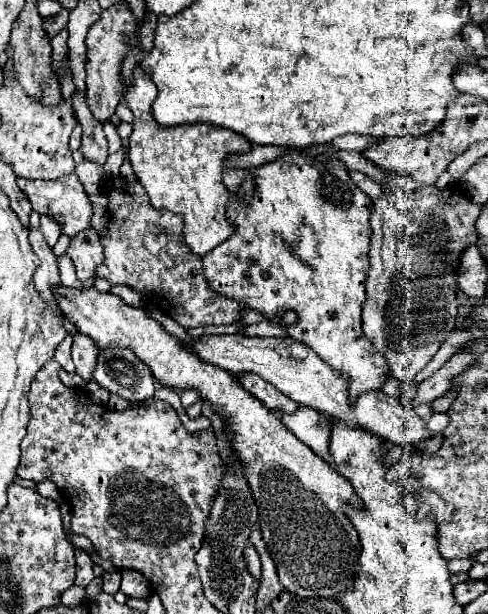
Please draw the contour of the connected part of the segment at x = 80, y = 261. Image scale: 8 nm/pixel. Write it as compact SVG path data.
M90 227L80 231L66 249L70 259L76 265L76 275L80 281L86 281L96 275L96 267L104 261L104 249L98 233Z

